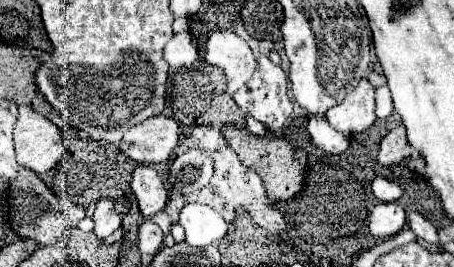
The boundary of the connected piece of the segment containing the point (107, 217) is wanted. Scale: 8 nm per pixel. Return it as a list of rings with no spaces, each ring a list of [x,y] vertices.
[[[108,198],[96,202],[96,210],[94,210],[94,216],[92,218],[94,218],[94,224],[96,224],[94,226],[94,234],[100,240],[106,238],[106,236],[110,236],[122,224],[122,218],[114,212],[114,204]]]

